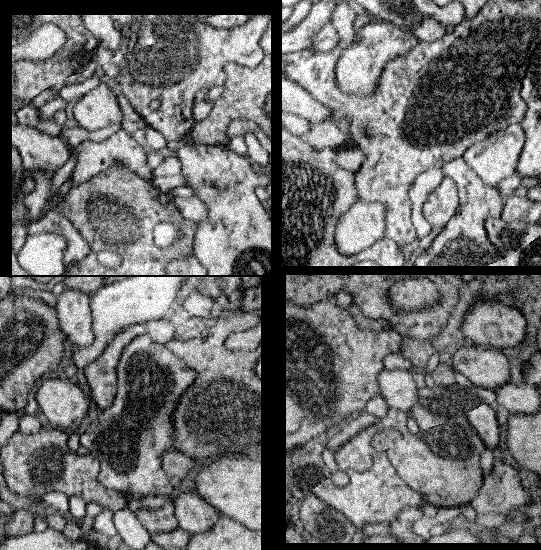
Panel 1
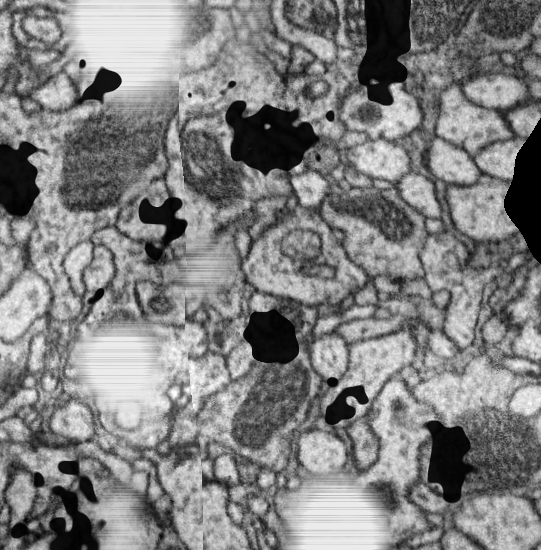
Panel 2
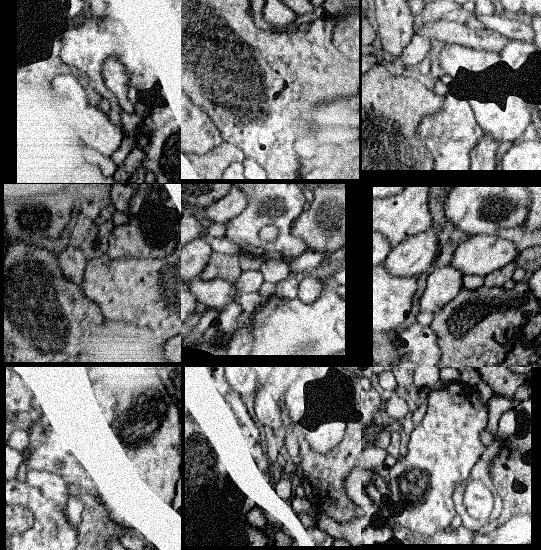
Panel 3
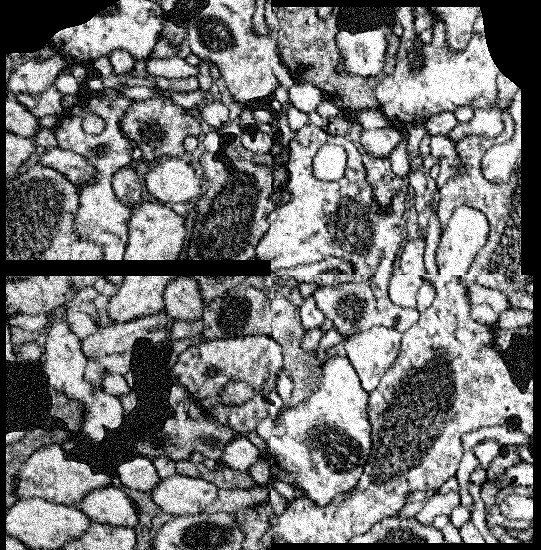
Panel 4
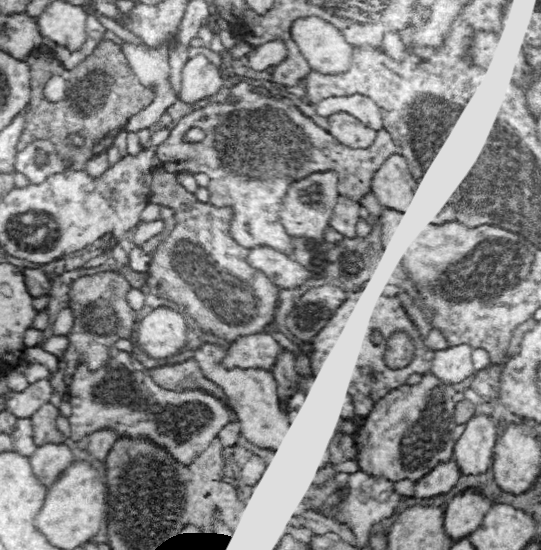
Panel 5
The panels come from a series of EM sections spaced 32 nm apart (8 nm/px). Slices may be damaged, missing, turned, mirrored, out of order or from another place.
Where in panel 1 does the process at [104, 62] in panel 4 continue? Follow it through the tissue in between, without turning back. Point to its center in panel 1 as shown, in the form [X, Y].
[92, 509]

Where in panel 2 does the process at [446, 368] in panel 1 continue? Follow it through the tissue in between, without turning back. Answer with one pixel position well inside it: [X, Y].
[358, 180]

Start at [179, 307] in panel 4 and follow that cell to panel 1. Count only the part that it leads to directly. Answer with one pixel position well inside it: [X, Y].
[74, 315]

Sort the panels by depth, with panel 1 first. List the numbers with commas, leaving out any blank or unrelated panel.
1, 5, 2, 3, 4

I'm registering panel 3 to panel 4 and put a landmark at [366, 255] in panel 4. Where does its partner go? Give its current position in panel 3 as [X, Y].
[199, 438]

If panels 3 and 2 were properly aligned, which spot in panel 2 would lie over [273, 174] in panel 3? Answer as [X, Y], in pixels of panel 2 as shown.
[61, 255]

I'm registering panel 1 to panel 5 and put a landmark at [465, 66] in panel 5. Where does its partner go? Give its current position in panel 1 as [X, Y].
[374, 88]

